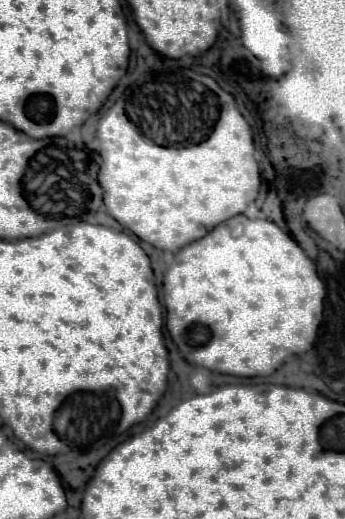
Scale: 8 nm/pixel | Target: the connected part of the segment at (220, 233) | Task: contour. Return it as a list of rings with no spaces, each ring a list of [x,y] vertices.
[[[240,217],[238,223],[242,225],[242,233],[238,237],[234,237],[232,235],[232,229],[226,223],[222,223],[222,225],[214,227],[210,231],[210,235],[206,235],[206,237],[190,243],[190,245],[186,245],[186,247],[182,247],[174,255],[174,261],[172,261],[170,269],[168,269],[168,273],[164,275],[164,305],[166,305],[166,311],[168,311],[166,327],[168,327],[170,335],[172,335],[172,339],[178,341],[180,351],[186,353],[186,359],[188,361],[192,361],[196,365],[202,365],[206,369],[216,369],[218,373],[228,373],[228,375],[236,375],[236,377],[266,377],[266,375],[272,375],[284,363],[284,359],[288,355],[306,353],[314,345],[318,327],[322,323],[322,311],[324,311],[326,291],[324,291],[322,279],[318,277],[316,263],[276,223],[272,223],[268,219],[246,219],[246,217]]]

